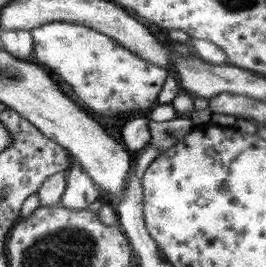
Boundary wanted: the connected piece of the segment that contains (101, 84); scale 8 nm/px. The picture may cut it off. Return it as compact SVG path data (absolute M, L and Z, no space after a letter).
M65 21L42 24L40 27L31 29L30 33L34 44L32 60L41 62L43 66L46 66L47 71L52 70L55 74L59 74L93 112L114 116L127 110L147 110L157 104L156 98L165 84L168 70L129 52L106 34L101 34L88 26Z

